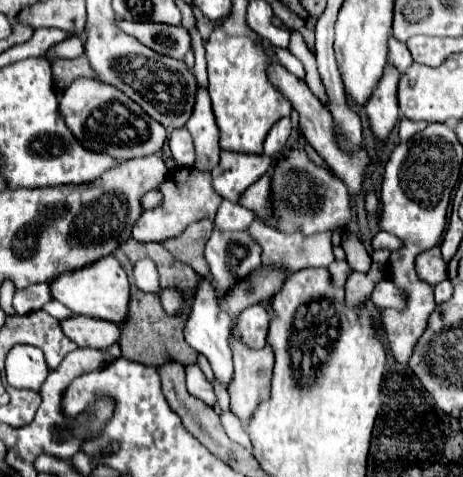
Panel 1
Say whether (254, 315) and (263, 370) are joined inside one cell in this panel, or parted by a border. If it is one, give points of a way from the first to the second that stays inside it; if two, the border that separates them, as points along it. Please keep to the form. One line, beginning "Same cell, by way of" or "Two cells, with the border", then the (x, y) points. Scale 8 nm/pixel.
Two cells, with the border (237, 343), (254, 349), (264, 348), (268, 343)

